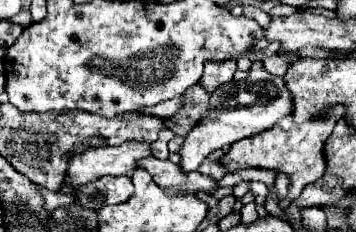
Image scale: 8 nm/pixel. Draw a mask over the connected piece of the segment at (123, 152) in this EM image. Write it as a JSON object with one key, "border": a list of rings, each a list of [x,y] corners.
{"border":[[[125,142],[121,146],[105,146],[105,148],[89,148],[83,154],[77,154],[69,162],[67,180],[73,188],[77,184],[87,184],[101,176],[131,176],[137,166],[135,162],[151,156],[149,144]]]}

